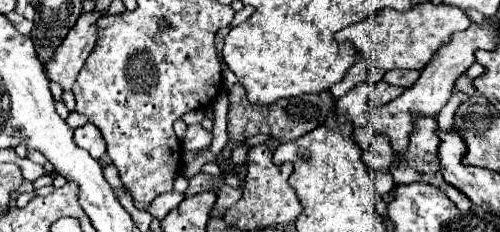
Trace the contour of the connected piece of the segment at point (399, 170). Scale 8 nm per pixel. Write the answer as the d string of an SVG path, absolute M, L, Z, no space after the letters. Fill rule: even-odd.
M420 117L420 121L416 121L416 129L412 131L412 145L408 147L408 153L404 153L404 157L400 157L400 153L396 153L396 159L394 159L392 167L390 167L394 183L396 185L408 185L408 183L428 183L428 185L434 185L440 191L444 191L446 197L452 199L454 205L460 211L468 211L472 207L472 201L464 193L460 193L456 187L446 183L444 177L440 175L438 147L440 147L440 137L438 137L438 123L436 123L436 119Z

